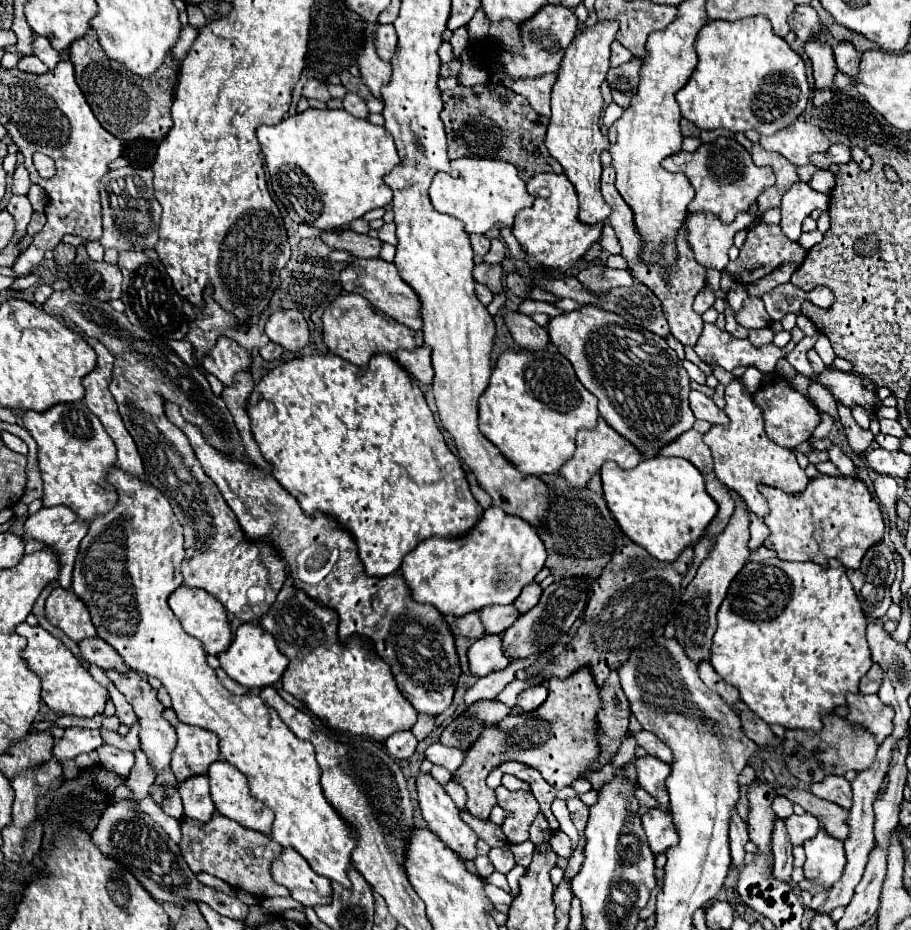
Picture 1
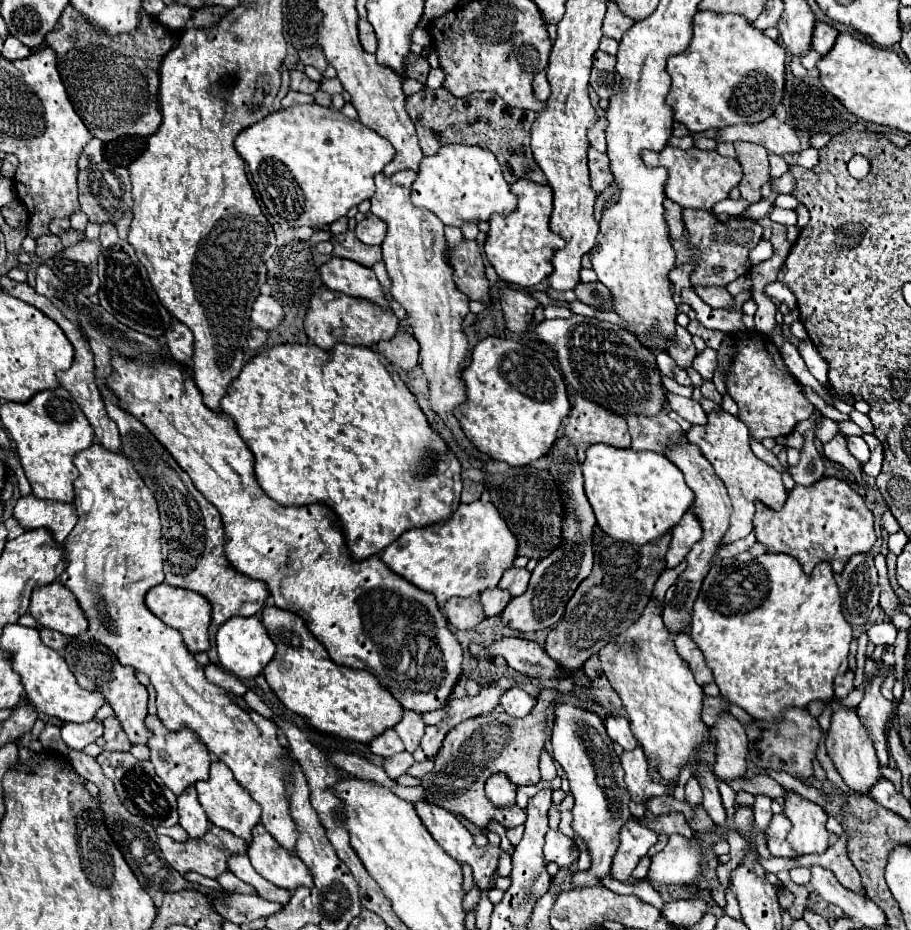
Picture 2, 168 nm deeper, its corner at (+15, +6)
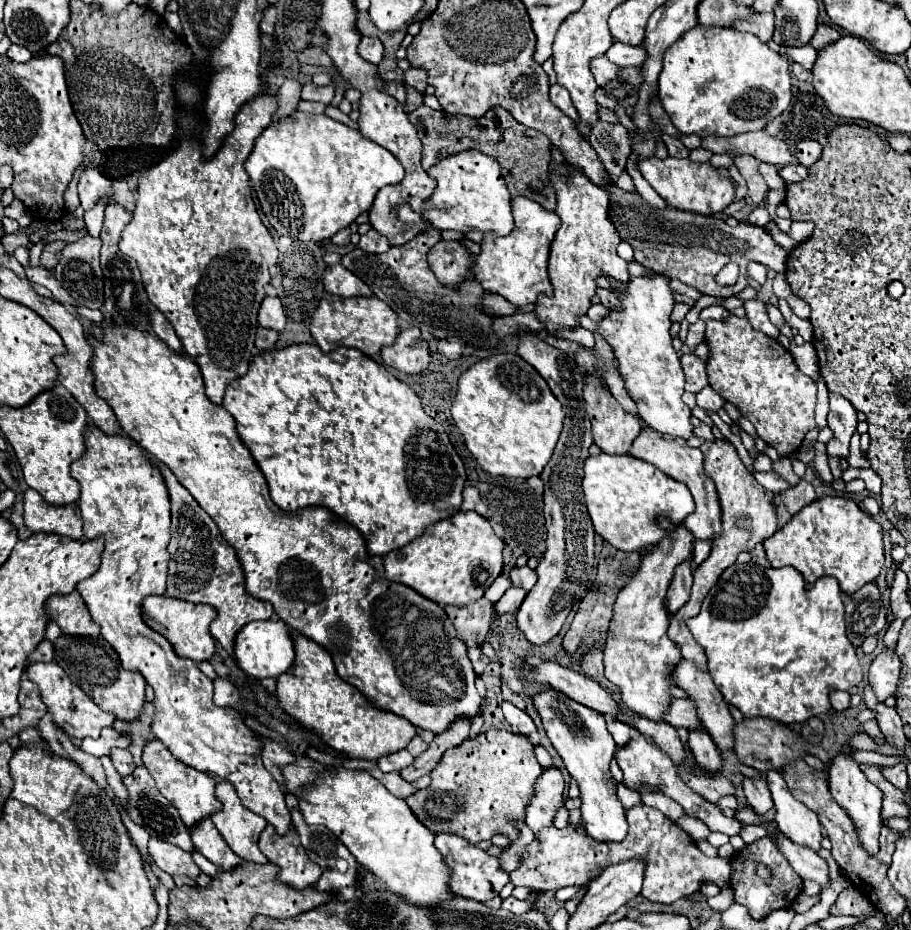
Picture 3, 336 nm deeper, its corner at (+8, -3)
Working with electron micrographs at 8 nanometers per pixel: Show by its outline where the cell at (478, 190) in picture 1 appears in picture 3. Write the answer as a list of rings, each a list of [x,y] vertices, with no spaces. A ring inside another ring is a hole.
[[[467,150],[443,158],[435,166],[431,166],[427,174],[437,182],[437,188],[431,196],[433,210],[427,212],[427,220],[435,228],[457,232],[479,230],[493,232],[495,236],[507,236],[511,232],[511,196],[495,158],[479,150]]]

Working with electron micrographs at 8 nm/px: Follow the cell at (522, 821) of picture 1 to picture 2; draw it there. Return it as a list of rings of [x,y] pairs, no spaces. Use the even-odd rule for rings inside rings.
[[[492,773],[486,781],[486,795],[494,807],[514,807],[516,803],[516,785],[504,773]]]

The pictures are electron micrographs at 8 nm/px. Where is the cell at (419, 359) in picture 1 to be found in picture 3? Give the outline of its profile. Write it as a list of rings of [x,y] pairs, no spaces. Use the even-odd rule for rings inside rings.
[[[419,328],[401,330],[391,346],[381,348],[381,358],[387,366],[393,366],[405,374],[419,374],[429,366],[429,348],[421,338]]]

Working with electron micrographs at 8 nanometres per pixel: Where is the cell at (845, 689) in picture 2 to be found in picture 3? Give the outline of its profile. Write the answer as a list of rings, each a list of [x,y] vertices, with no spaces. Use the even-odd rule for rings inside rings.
[[[833,690],[829,694],[829,700],[831,700],[833,710],[845,710],[849,706],[849,694],[847,692],[841,692],[841,690]]]

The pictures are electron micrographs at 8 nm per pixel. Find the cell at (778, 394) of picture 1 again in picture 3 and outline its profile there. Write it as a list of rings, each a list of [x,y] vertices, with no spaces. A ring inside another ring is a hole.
[[[725,318],[725,320],[709,320],[705,328],[705,344],[709,348],[709,360],[705,364],[709,384],[717,394],[721,394],[727,402],[735,404],[741,416],[745,416],[757,430],[757,436],[765,440],[767,446],[773,446],[781,458],[797,452],[801,448],[801,442],[805,434],[815,426],[815,398],[817,398],[817,386],[813,378],[805,376],[789,350],[785,350],[777,340],[765,336],[763,332],[755,330],[747,318]]]

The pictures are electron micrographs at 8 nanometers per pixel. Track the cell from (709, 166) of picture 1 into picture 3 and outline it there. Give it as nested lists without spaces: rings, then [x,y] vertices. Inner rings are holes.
[[[649,156],[639,162],[639,172],[653,186],[653,190],[671,208],[677,208],[677,210],[689,210],[689,212],[697,212],[703,216],[711,216],[727,208],[735,196],[733,180],[725,174],[725,170],[715,168],[709,162],[697,164],[697,162],[691,162],[689,158],[679,160],[679,158],[669,156],[665,160],[659,160],[655,156]]]

